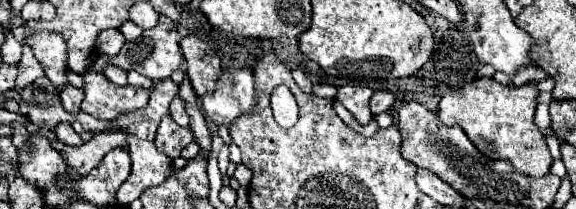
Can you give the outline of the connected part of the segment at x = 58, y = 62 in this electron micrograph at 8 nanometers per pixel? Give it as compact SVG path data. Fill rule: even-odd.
M38 31L38 33L24 33L22 39L24 45L28 45L42 65L46 77L56 87L56 91L62 91L68 83L66 71L68 71L68 55L66 55L66 41L60 33L50 31Z

